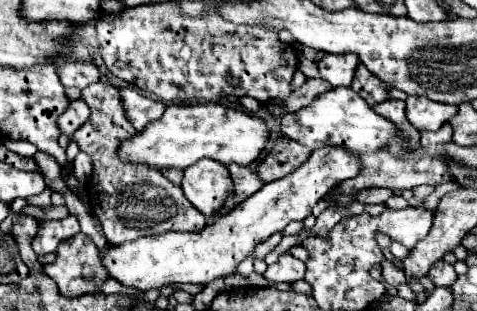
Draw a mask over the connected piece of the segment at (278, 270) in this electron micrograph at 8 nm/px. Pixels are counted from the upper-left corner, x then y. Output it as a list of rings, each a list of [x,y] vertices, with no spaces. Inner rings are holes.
[[[282,253],[276,263],[268,265],[268,269],[264,273],[264,279],[272,285],[284,283],[284,281],[296,283],[298,279],[304,279],[304,273],[306,273],[306,265],[300,259],[296,259],[290,253]]]

